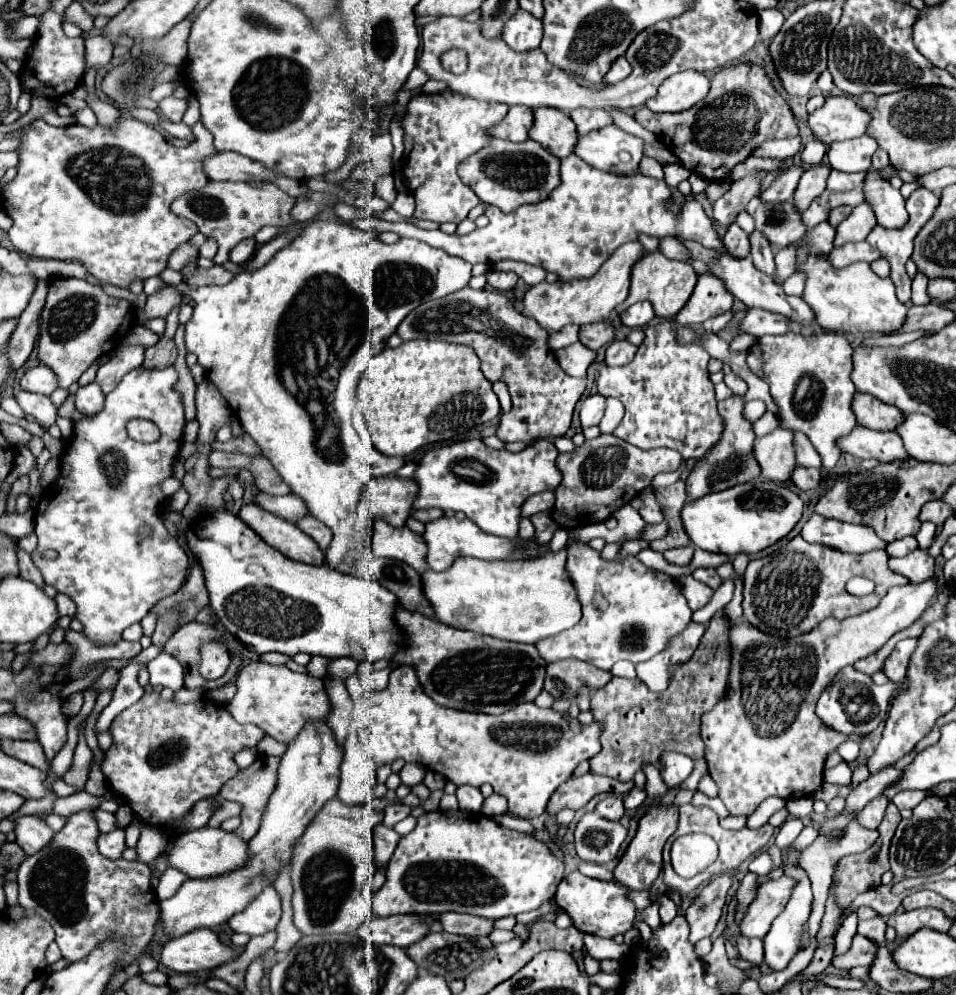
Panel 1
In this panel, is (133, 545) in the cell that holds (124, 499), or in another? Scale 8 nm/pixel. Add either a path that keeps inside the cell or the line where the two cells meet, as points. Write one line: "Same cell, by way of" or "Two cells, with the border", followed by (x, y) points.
Same cell, by way of (122, 537)

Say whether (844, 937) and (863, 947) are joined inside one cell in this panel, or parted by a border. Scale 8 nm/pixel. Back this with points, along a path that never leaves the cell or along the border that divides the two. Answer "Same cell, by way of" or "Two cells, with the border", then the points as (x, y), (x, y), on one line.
Two cells, with the border (834, 957), (845, 954), (847, 950), (849, 950), (849, 948), (851, 947), (854, 936), (858, 933)

